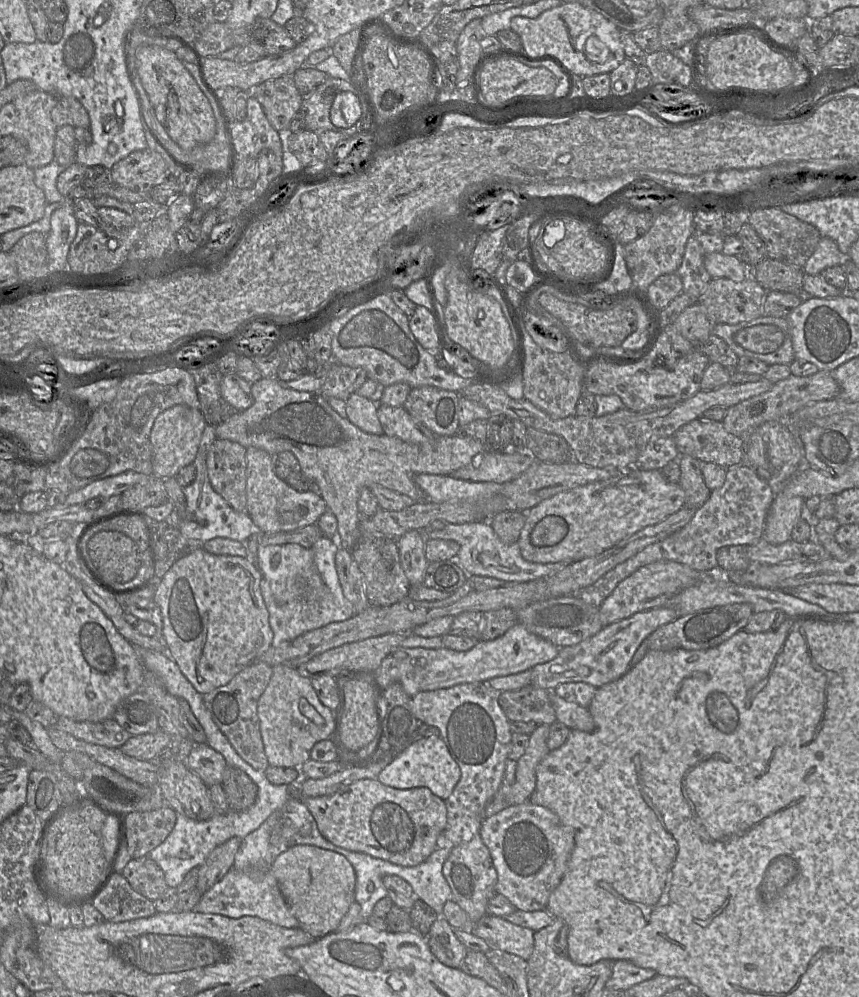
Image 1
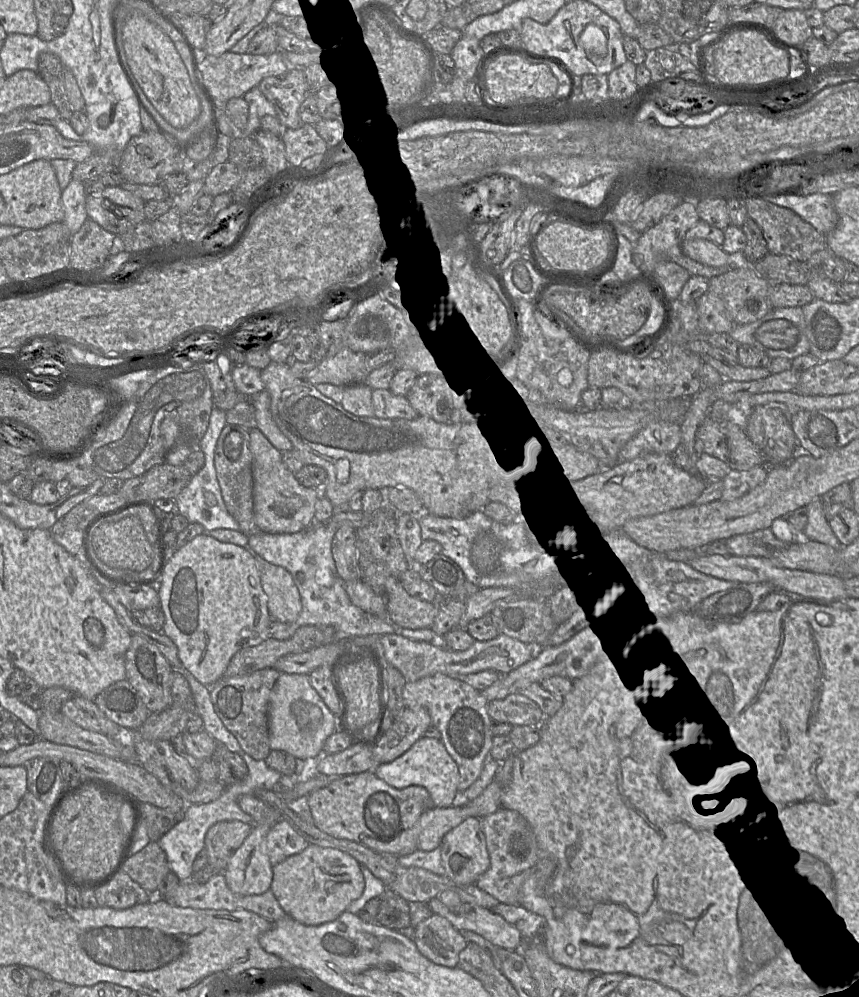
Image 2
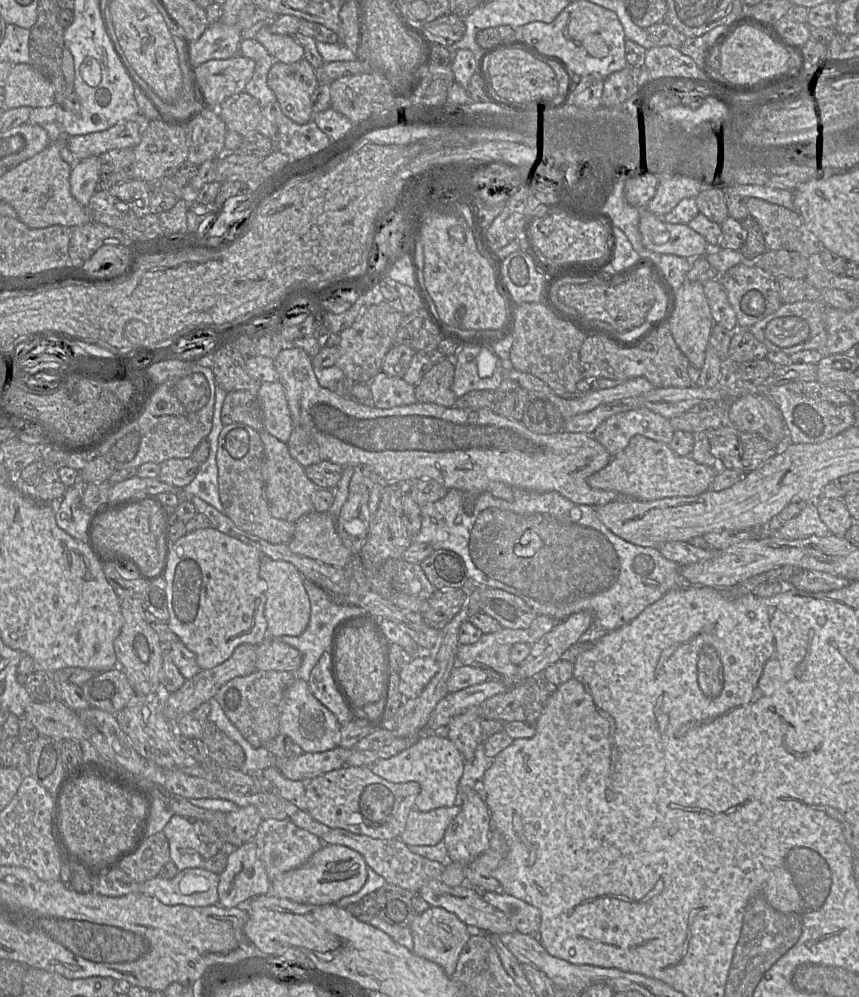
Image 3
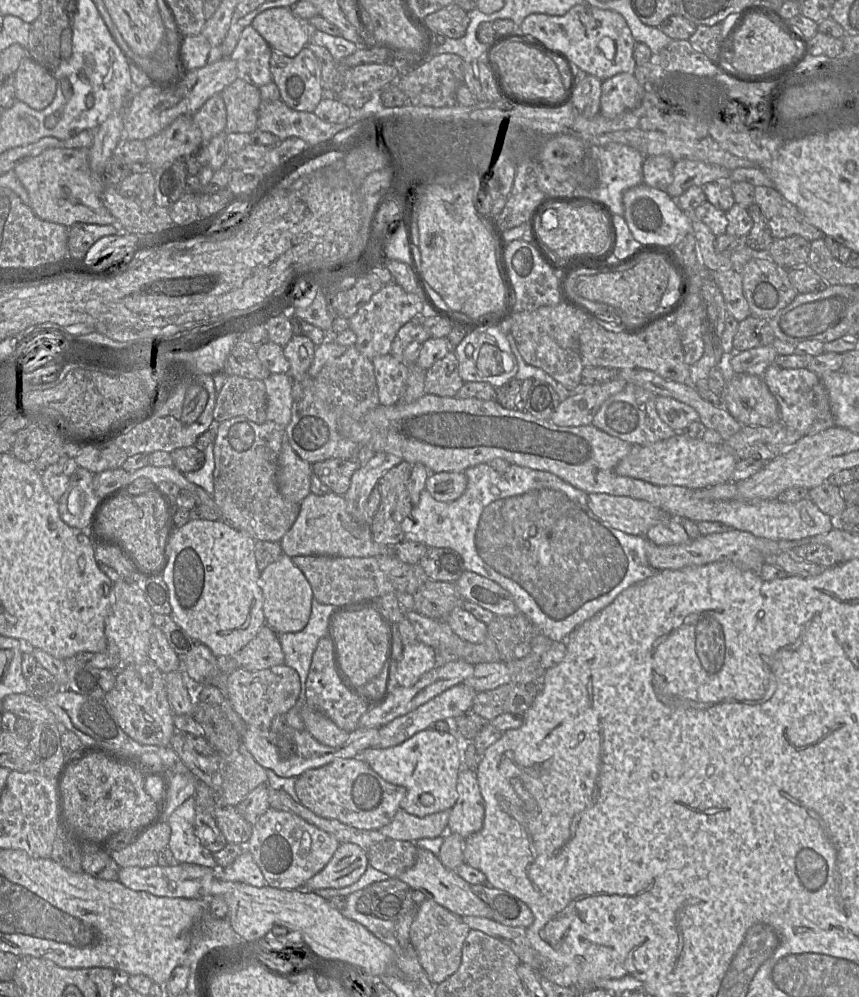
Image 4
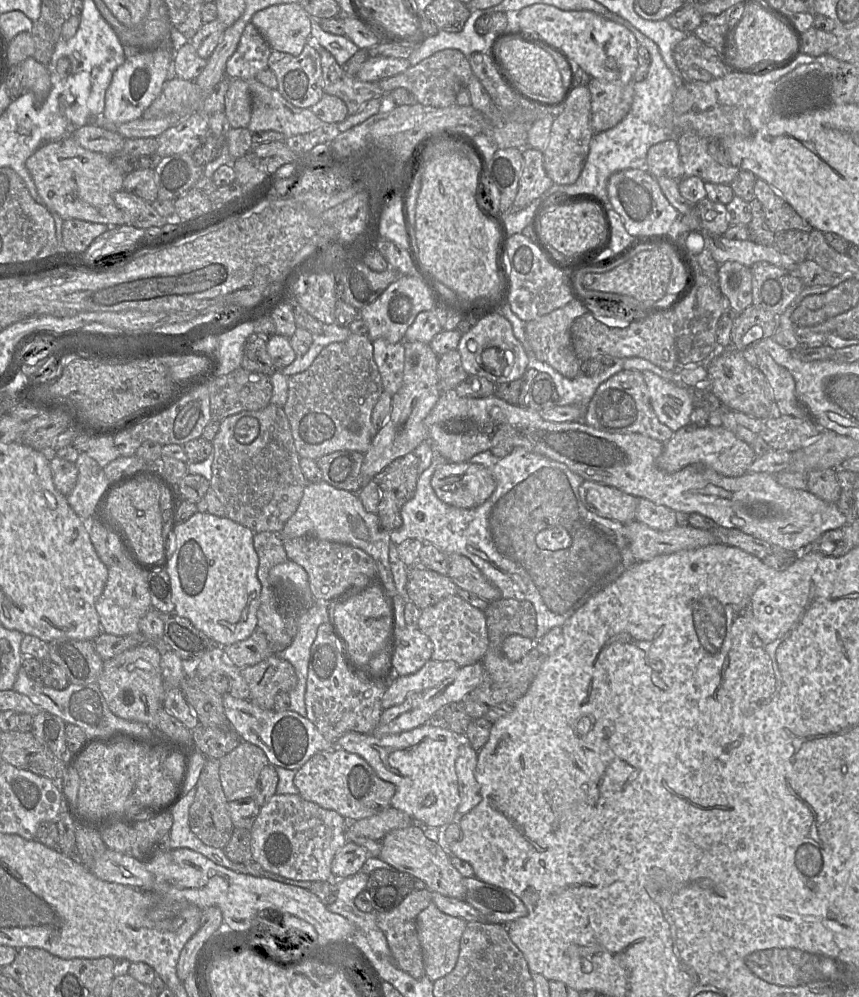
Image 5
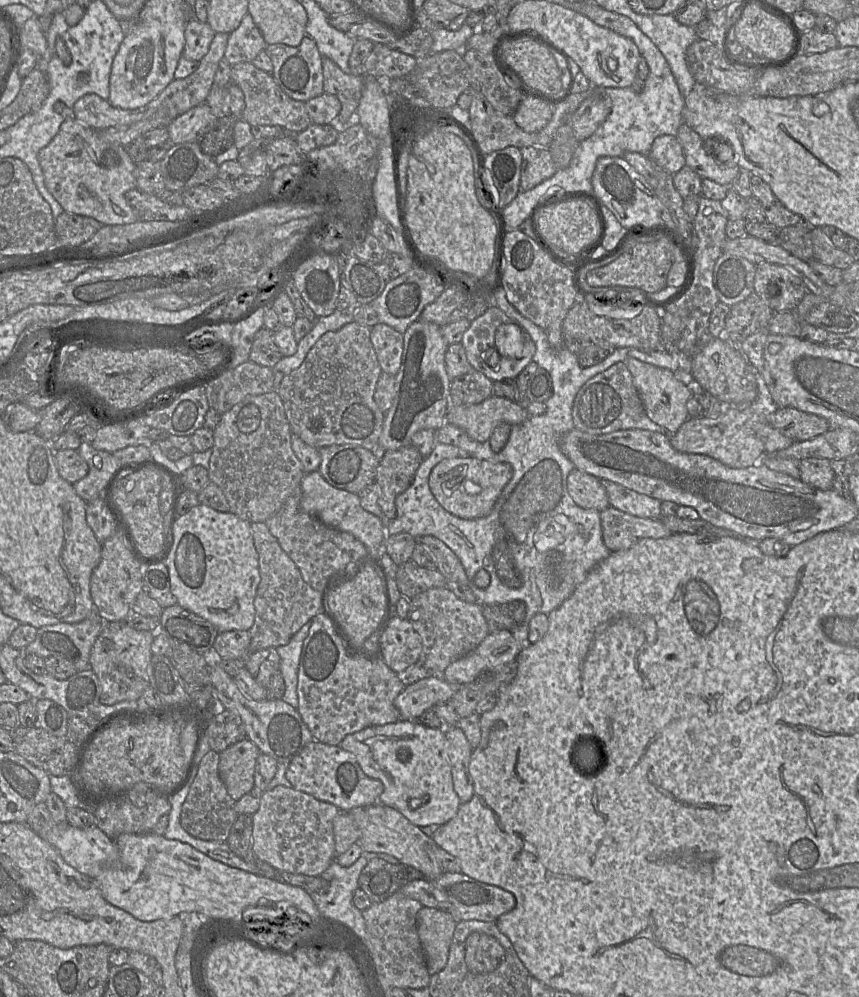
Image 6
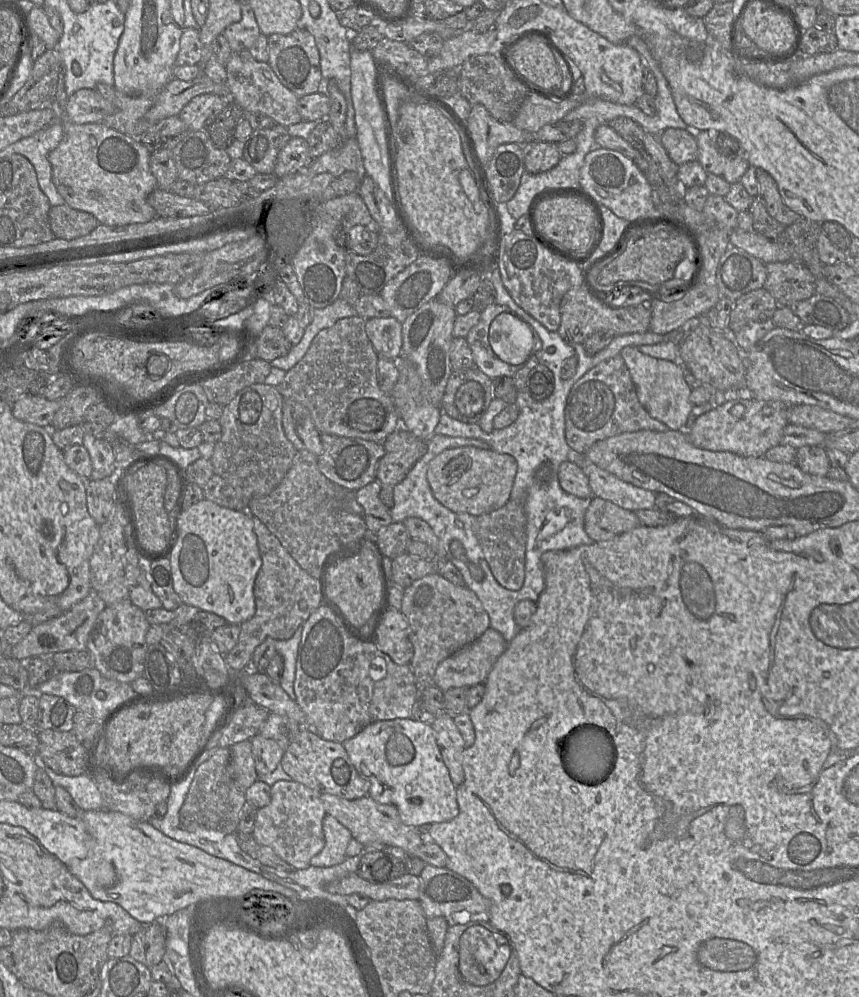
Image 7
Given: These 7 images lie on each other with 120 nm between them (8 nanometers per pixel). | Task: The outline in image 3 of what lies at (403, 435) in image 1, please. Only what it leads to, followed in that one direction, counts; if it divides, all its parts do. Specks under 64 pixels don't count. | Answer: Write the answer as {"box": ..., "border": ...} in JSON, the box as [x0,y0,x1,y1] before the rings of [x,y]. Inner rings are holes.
{"box":[369,371,417,409],"border":[[[383,371],[373,377],[369,387],[373,406],[377,408],[388,409],[417,402],[415,386],[408,384],[403,378],[388,376]]]}

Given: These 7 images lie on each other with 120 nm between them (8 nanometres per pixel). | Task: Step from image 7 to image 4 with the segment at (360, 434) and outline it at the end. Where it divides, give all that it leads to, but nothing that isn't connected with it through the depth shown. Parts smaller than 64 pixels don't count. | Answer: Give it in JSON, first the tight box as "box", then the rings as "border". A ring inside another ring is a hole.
{"box":[286,345,380,464],"border":[[[355,345],[349,346],[339,357],[329,361],[315,377],[292,383],[292,415],[286,426],[286,438],[295,453],[314,464],[331,458],[356,457],[360,445],[339,432],[339,418],[349,416],[359,420],[380,405],[374,365]]]}

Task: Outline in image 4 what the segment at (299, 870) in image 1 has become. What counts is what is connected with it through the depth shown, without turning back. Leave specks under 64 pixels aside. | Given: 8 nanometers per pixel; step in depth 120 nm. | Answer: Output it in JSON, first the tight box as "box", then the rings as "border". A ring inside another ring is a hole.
{"box":[296,843,367,892],"border":[[[341,843],[327,865],[296,890],[313,892],[323,888],[350,886],[359,880],[367,866],[367,856],[358,845]]]}

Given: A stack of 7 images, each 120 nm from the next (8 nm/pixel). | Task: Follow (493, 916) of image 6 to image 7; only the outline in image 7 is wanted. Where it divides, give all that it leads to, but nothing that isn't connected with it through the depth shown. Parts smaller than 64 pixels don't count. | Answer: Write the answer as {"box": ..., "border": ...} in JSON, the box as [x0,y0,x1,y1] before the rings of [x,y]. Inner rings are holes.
{"box":[419,864,491,926],"border":[[[426,864],[420,874],[419,901],[426,918],[444,917],[449,926],[471,921],[489,921],[491,902],[466,878],[449,870]]]}

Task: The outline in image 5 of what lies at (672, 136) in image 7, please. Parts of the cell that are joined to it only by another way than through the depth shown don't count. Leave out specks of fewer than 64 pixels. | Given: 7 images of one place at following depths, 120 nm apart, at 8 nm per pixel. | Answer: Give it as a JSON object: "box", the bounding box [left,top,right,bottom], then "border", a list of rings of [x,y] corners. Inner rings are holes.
{"box":[645,139,685,180],"border":[[[676,139],[651,146],[647,152],[645,169],[654,177],[667,177],[674,180],[685,177]]]}

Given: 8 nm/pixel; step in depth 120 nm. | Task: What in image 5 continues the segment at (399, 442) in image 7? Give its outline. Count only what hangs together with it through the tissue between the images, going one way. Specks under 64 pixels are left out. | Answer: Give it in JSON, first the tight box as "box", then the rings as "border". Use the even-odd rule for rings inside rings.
{"box":[374,452,417,532],"border":[[[413,452],[395,459],[374,477],[380,490],[376,514],[384,530],[391,532],[402,525],[400,510],[414,496],[417,479],[417,457]]]}

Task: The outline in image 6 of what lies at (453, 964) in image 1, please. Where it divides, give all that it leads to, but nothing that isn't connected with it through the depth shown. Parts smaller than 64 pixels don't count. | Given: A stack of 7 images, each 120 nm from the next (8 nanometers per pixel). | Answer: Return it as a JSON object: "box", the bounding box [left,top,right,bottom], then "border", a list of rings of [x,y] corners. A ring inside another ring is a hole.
{"box":[417,906,456,976],"border":[[[423,906],[417,913],[417,933],[430,976],[446,966],[456,924],[446,910]]]}

